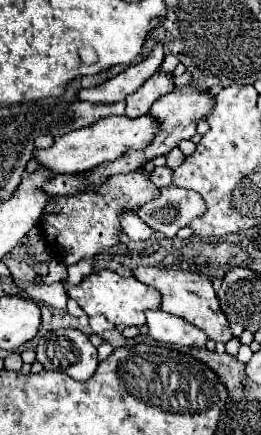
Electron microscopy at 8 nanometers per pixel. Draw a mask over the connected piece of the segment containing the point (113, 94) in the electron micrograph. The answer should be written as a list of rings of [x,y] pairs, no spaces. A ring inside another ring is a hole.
[[[156,42],[152,52],[142,60],[132,64],[128,70],[120,72],[118,76],[106,80],[104,84],[96,86],[94,90],[80,90],[78,98],[94,104],[114,104],[124,100],[128,94],[136,92],[140,84],[144,84],[146,78],[150,78],[162,64],[164,60],[164,48],[162,42]]]

